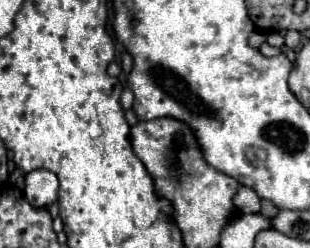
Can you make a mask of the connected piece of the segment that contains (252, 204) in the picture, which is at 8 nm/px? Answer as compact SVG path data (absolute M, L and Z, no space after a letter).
M240 186L238 194L234 196L234 204L240 212L260 212L260 198L252 188Z

